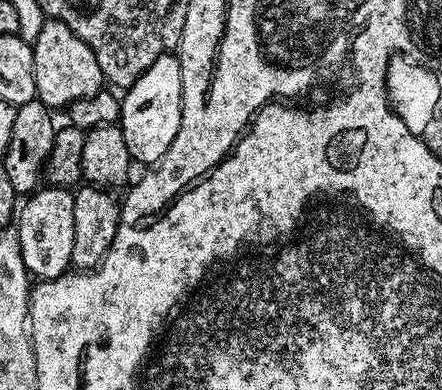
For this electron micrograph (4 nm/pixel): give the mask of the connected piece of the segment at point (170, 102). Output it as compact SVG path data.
M175 52L164 53L123 94L120 102L119 127L126 139L126 147L130 151L133 162L151 167L160 161L166 151L170 151L170 143L174 143L174 135L178 135L178 127L182 119L182 71Z

